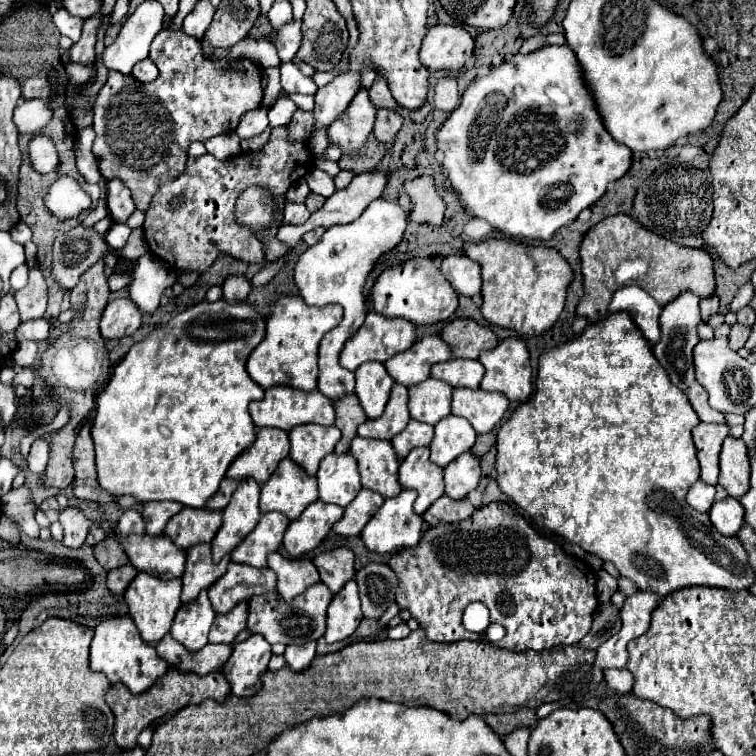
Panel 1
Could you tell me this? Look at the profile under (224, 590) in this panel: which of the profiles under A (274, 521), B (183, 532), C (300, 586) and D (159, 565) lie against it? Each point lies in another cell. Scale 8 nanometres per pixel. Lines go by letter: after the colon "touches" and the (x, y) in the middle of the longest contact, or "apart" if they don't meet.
A: touches (248, 564)
B: apart
C: touches (275, 574)
D: apart

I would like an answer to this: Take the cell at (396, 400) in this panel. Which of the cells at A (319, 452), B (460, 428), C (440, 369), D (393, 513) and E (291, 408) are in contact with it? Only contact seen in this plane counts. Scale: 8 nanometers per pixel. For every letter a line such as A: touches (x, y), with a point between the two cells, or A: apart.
A: apart
B: apart
C: apart
D: apart
E: apart

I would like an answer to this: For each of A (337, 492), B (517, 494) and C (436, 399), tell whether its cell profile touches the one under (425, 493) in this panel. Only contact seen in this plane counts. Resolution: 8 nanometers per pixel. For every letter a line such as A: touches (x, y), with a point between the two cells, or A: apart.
A: apart
B: apart
C: apart

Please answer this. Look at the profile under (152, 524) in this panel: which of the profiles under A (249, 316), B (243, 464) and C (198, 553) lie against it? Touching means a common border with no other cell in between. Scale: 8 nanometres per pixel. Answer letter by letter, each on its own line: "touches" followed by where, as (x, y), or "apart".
A: touches (164, 500)
B: apart
C: apart

